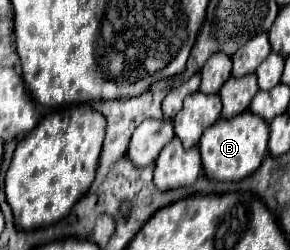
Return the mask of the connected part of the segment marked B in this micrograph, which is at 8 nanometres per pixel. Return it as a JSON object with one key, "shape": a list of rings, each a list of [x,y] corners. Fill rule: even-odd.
{"shape":[[[248,110],[230,120],[224,118],[216,120],[212,126],[208,126],[208,130],[204,130],[198,142],[204,174],[216,182],[234,182],[250,176],[252,172],[256,172],[262,158],[266,156],[268,134],[270,134],[268,122],[264,122],[262,118],[258,118]]]}

